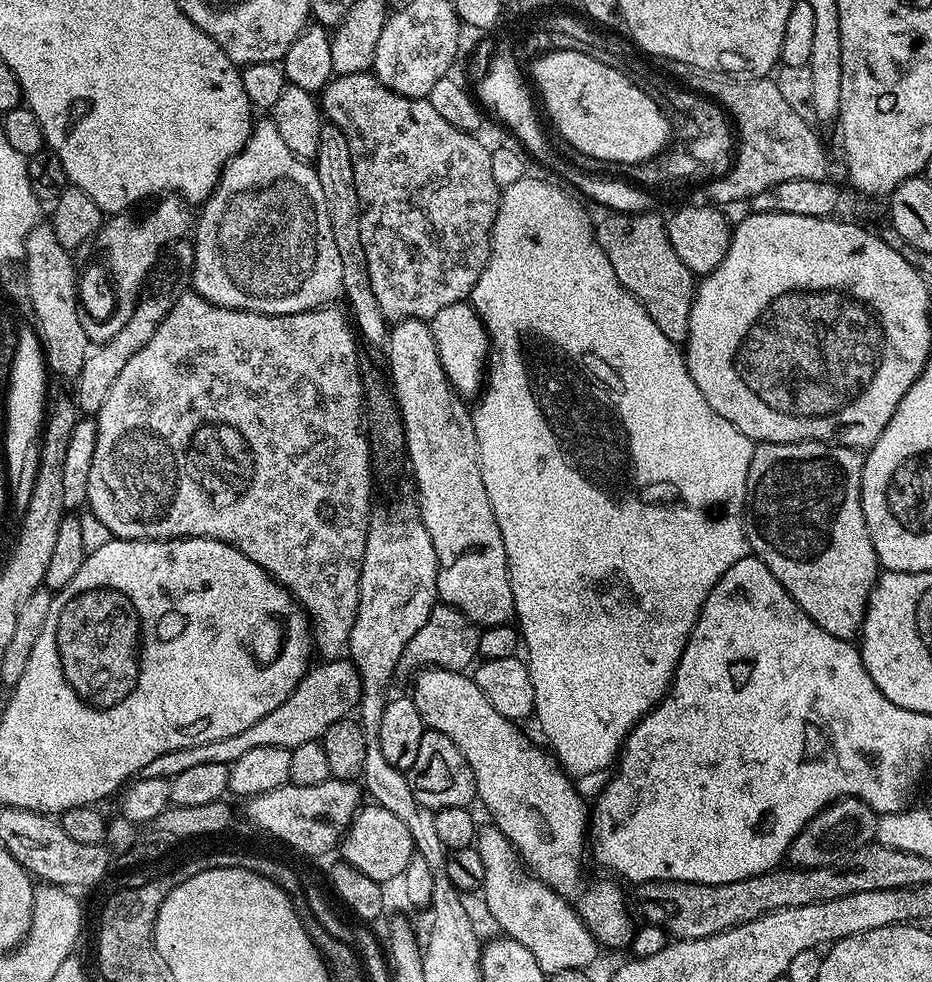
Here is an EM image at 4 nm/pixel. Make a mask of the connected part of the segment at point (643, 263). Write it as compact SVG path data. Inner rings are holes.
M649 210L605 215L608 217L595 225L596 241L602 246L606 258L610 258L610 266L614 266L618 282L622 282L624 289L643 306L646 314L654 318L658 330L662 330L662 334L666 334L666 338L674 343L683 345L688 338L690 310L696 296L697 281L686 262L674 254L665 217L655 216L654 213Z

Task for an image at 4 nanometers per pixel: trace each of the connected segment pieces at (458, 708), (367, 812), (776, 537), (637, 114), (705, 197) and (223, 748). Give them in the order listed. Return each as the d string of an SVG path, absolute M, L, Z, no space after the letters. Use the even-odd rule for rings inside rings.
M425 668L417 671L414 679L416 681L412 684L410 695L414 706L418 706L418 714L422 714L425 729L446 734L446 738L450 738L450 742L454 742L454 746L462 750L474 774L479 803L488 807L488 812L492 815L491 823L500 828L502 834L506 834L506 838L519 852L524 867L548 888L554 889L559 896L574 902L576 913L596 939L597 945L627 949L632 943L634 923L632 924L632 916L628 913L628 904L624 901L624 892L619 888L621 885L615 879L604 878L608 880L601 884L588 884L584 888L584 856L586 860L590 808L587 803L584 805L583 798L572 785L575 783L561 768L555 756L543 747L540 749L538 745L531 744L519 723L503 718L498 710L494 710L489 698L486 698L471 675L441 668Z
M375 802L365 803L356 813L342 837L343 848L343 863L362 870L366 878L374 878L381 886L387 885L387 880L399 881L414 855L410 830L405 822Z
M827 440L757 443L748 471L748 493L744 499L744 533L751 555L756 556L782 582L798 606L826 634L855 641L864 627L868 596L882 569L874 542L862 514L862 470L864 456L855 448Z
M572 49L545 51L537 56L532 68L530 64L531 83L550 124L552 119L551 127L556 127L564 135L564 140L570 147L577 148L584 156L593 156L594 159L605 160L608 164L628 164L627 166L651 161L669 147L670 120L664 117L667 115L653 97L648 96L618 69L612 69L595 61L589 54Z
M687 67L686 74L687 85L693 91L712 99L727 112L736 133L734 165L725 175L711 179L702 186L699 199L703 203L725 206L742 200L746 202L779 182L797 178L827 179L828 160L813 130L815 127L793 111L775 79L768 76L737 76L698 67Z
M330 658L320 663L320 666L309 669L286 702L254 722L253 726L246 726L246 730L238 734L230 734L230 738L218 738L218 742L206 742L202 746L186 746L182 750L158 754L158 758L142 766L139 778L171 778L206 762L230 765L238 762L238 758L242 758L242 754L247 754L249 750L258 750L258 746L278 746L291 750L306 742L323 741L326 730L335 721L345 719L357 707L362 695L362 682L351 659Z

